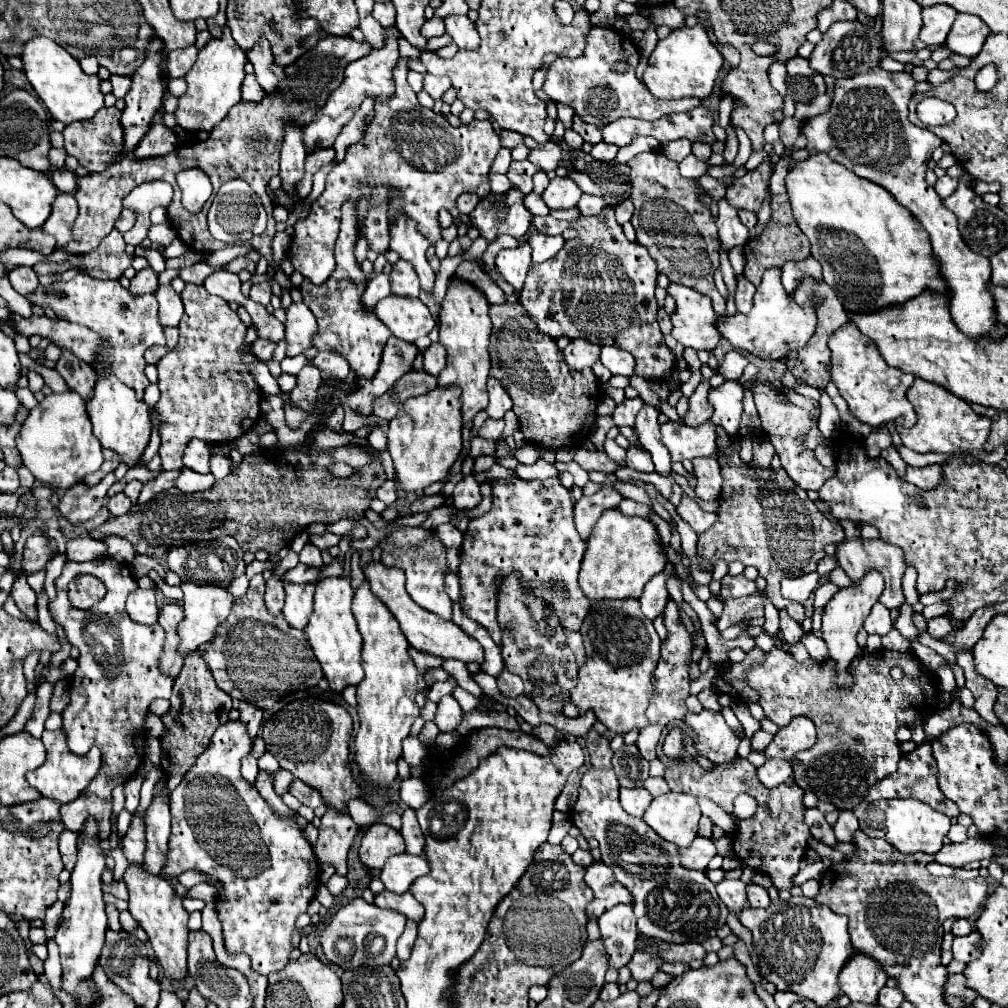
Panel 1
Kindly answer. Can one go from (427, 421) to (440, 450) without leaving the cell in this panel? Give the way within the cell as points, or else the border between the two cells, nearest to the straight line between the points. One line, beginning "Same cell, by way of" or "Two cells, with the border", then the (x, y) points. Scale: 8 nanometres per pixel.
Same cell, by way of (443, 430)

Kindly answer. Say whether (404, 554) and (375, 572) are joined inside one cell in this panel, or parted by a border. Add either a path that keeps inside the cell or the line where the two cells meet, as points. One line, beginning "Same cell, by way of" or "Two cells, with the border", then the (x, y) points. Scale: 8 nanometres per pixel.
Two cells, with the border (380, 561), (384, 566), (399, 568), (401, 571), (404, 571), (406, 590), (418, 606), (441, 616), (441, 619), (449, 620)

